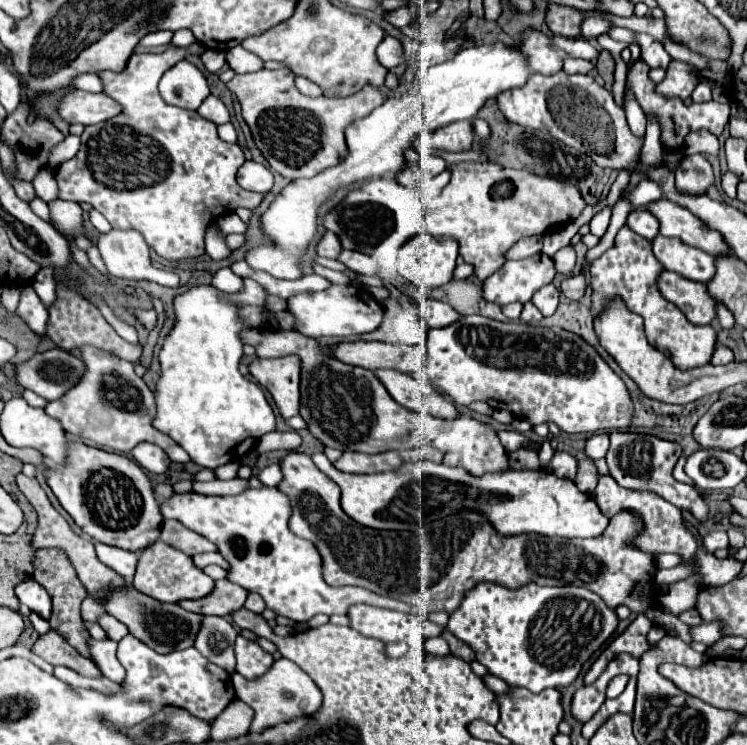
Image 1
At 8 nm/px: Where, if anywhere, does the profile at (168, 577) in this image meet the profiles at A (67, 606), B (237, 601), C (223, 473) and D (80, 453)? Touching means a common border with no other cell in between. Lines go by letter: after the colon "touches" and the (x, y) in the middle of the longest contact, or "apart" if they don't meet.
A: apart
B: touches (200, 597)
C: apart
D: touches (149, 545)

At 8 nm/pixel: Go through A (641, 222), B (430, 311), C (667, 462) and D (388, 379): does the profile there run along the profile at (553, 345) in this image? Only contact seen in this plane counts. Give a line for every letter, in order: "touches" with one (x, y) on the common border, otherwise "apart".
A: apart
B: touches (447, 325)
C: touches (616, 430)
D: touches (455, 403)

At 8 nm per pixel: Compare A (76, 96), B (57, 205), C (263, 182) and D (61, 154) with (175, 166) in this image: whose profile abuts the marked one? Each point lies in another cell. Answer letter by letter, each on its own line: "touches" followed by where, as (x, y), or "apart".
A: touches (111, 117)
B: touches (68, 200)
C: touches (243, 187)
D: touches (74, 156)

